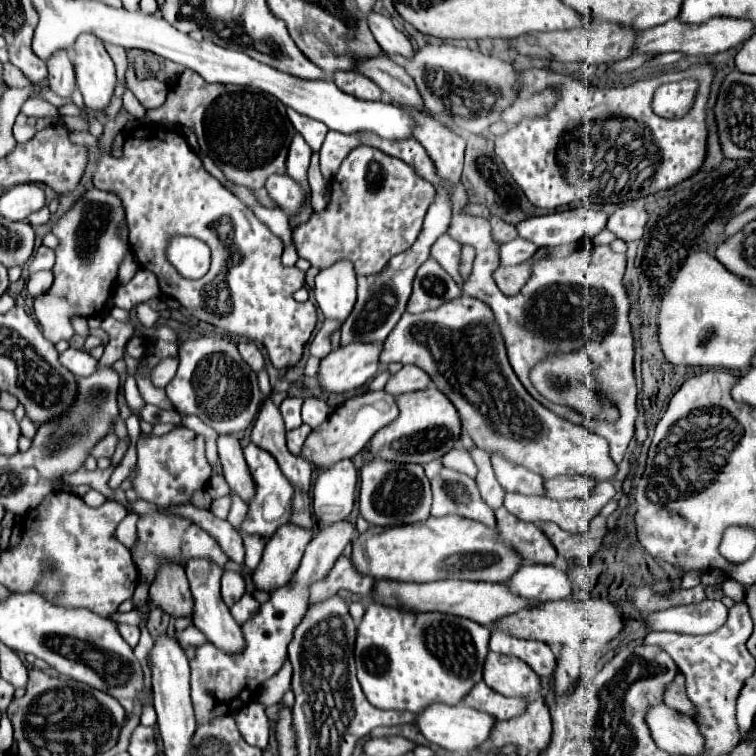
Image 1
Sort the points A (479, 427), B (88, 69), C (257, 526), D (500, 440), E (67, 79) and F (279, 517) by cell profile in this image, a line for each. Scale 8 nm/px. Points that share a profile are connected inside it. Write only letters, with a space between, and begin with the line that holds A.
A D
B
C F
E

